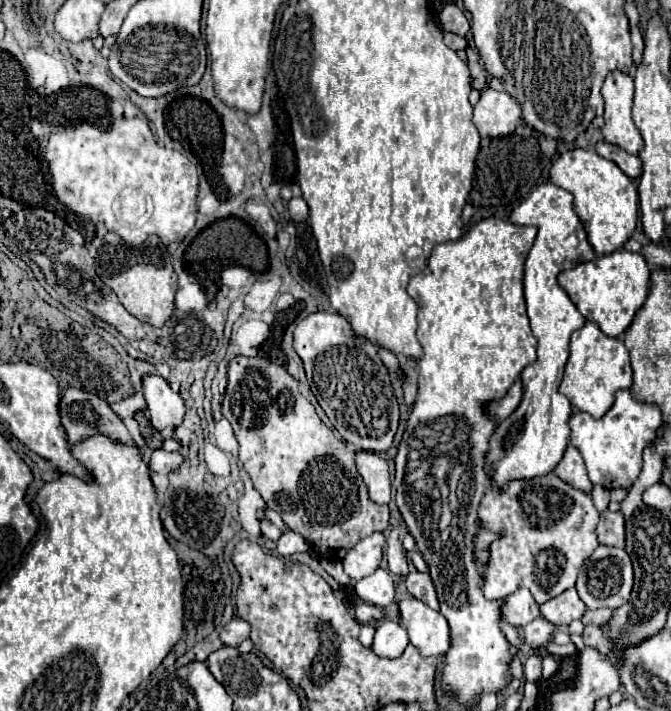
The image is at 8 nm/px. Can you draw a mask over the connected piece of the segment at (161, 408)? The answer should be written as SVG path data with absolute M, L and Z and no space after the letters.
M143 375L143 395L147 401L149 421L157 431L165 427L177 427L183 421L185 405L181 395L175 393L159 375Z

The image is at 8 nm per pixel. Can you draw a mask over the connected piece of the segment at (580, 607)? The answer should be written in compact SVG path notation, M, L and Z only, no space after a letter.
M575 587L563 591L561 595L545 601L541 605L541 615L557 627L569 625L573 619L581 619L583 613L585 613L585 605L579 599Z

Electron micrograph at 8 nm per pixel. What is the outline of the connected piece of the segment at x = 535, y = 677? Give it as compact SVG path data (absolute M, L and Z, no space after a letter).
M537 655L527 657L523 663L523 671L525 671L527 681L537 683L541 679L541 657L537 657Z

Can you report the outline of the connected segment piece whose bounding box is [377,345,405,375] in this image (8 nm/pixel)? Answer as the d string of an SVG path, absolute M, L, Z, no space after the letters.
M377 345L377 351L379 351L381 361L383 361L383 363L385 363L385 365L387 365L391 371L405 375L405 373L403 373L403 369L401 369L401 365L399 365L399 359L395 357L395 353L391 353L389 349L385 349L385 347L381 347L381 345Z

